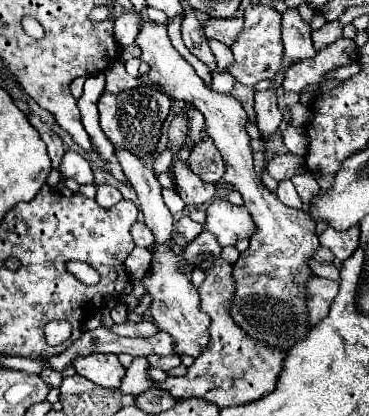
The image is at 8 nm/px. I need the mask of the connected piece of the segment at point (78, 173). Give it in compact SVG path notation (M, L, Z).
M66 150L64 152L58 170L62 172L62 176L72 178L78 184L92 184L94 182L94 176L92 176L92 170L90 170L88 160L84 156L76 154L74 150Z

